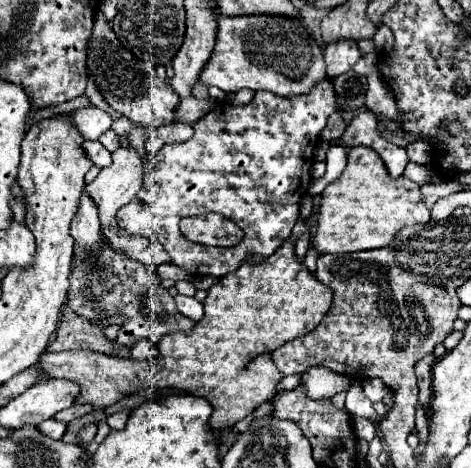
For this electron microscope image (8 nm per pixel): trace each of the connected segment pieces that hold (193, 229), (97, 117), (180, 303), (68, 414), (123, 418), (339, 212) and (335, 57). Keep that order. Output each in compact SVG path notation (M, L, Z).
M206 213L200 217L184 217L180 229L186 229L186 239L200 245L232 247L242 239L242 231L218 213Z
M78 109L74 111L74 125L84 135L84 139L98 139L110 129L112 117L102 109Z
M176 295L174 301L176 301L178 311L180 311L184 317L190 317L192 321L200 321L200 317L202 317L202 313L204 313L204 307L202 307L202 303L200 303L196 297Z
M72 405L72 407L68 407L66 411L60 411L60 413L56 415L56 419L58 419L58 421L64 421L64 423L70 423L70 421L82 417L82 415L96 413L96 411L98 411L98 409L96 409L96 407L90 407L90 405Z
M120 411L120 413L114 413L114 415L108 415L108 419L106 419L110 431L124 429L124 427L126 427L126 421L128 421L128 413L126 413L126 411Z
M356 147L348 151L348 163L344 173L330 183L320 201L318 231L310 239L310 245L318 255L326 253L352 253L384 247L396 237L398 229L406 225L424 225L430 221L430 211L422 203L420 185L402 177L394 181L388 177L384 163L372 149Z
M340 39L336 43L328 43L324 49L324 61L328 77L334 79L354 67L354 63L362 57L354 39Z

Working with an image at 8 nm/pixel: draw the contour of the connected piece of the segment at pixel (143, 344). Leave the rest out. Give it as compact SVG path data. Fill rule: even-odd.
M141 339L130 349L130 357L135 360L150 360L157 355L158 348L149 339Z

